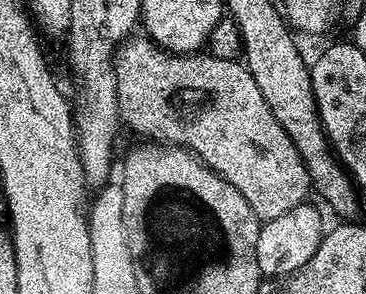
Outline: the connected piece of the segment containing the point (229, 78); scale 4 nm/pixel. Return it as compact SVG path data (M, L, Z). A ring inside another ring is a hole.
M139 35L125 39L112 58L112 70L116 75L116 101L120 107L120 119L125 125L128 123L134 131L148 136L144 138L188 149L207 168L230 182L230 186L234 186L234 190L238 190L238 194L250 202L250 210L254 210L262 222L278 218L286 214L286 210L292 210L309 199L310 181L306 166L300 161L294 142L286 130L282 130L270 106L266 106L266 98L262 98L262 90L258 90L258 82L254 82L250 70L239 59L165 52L147 35Z

